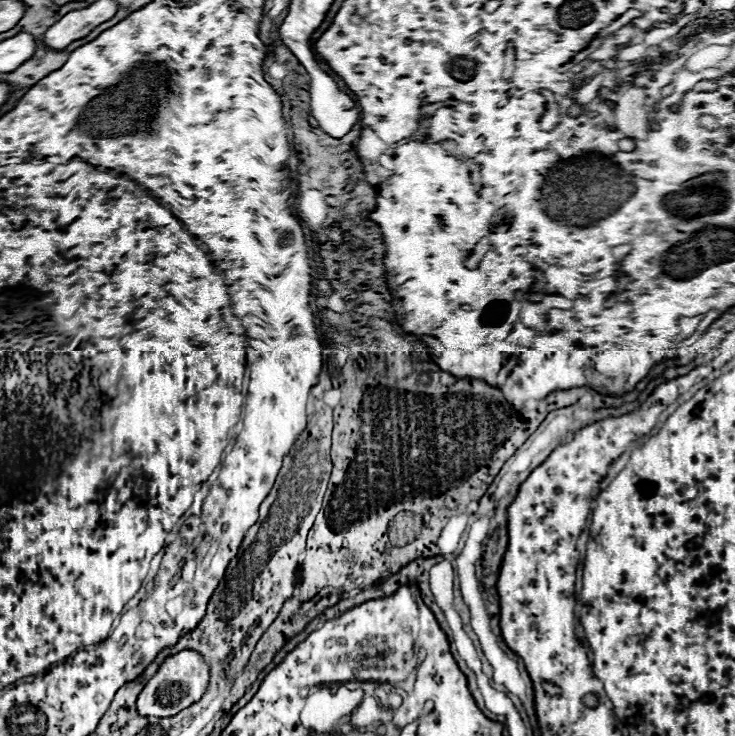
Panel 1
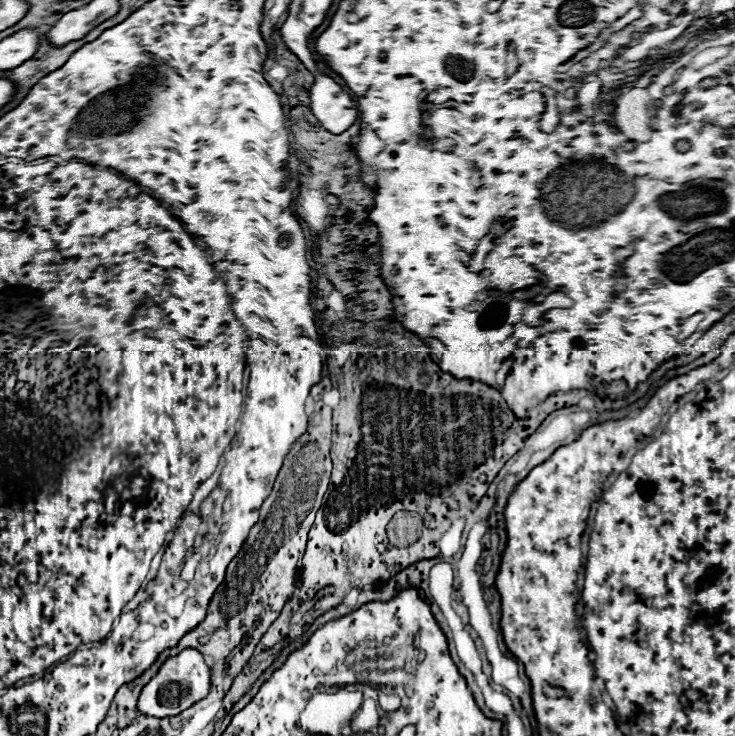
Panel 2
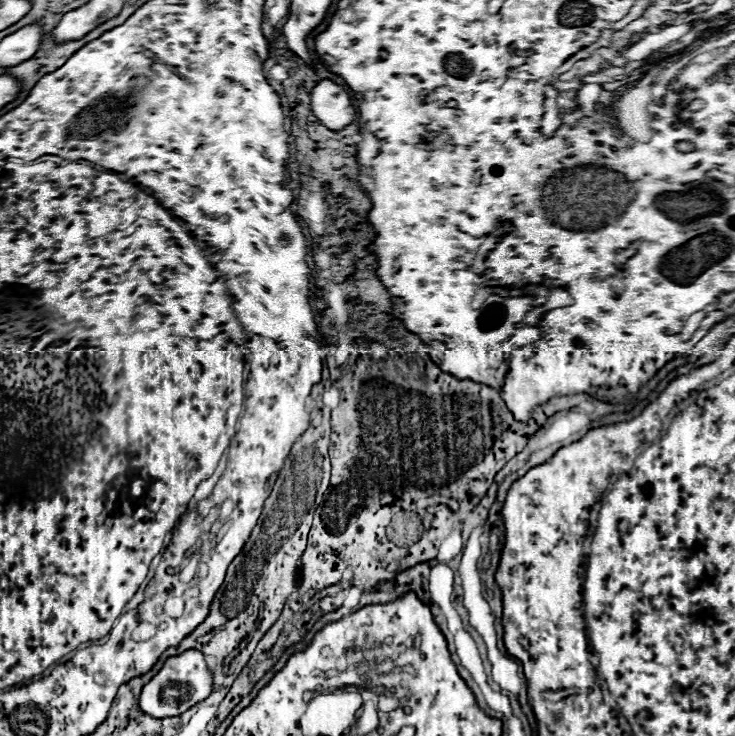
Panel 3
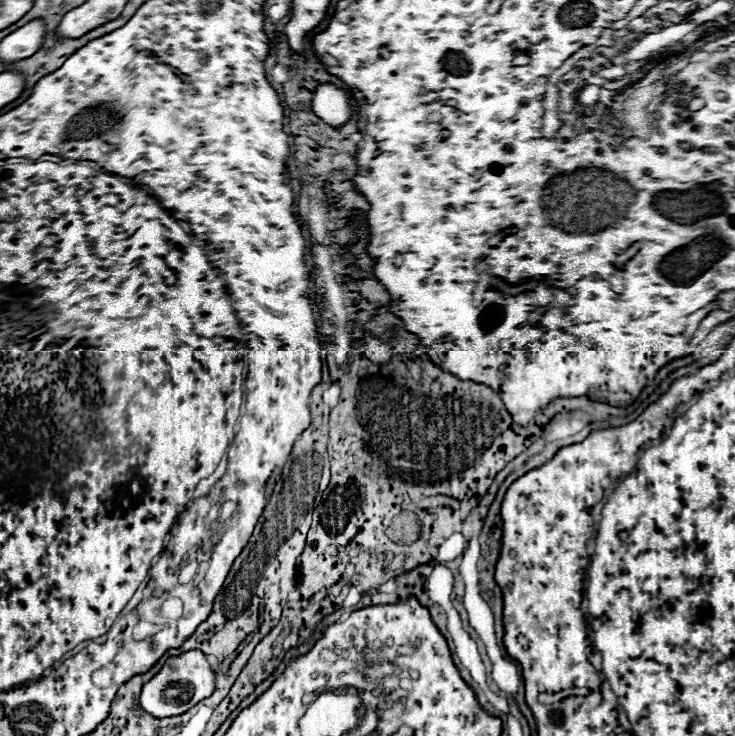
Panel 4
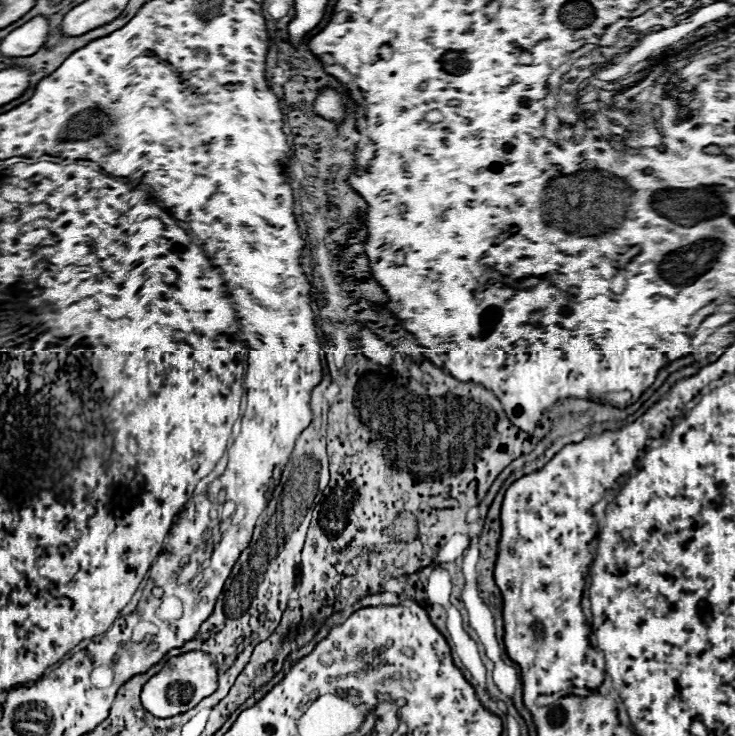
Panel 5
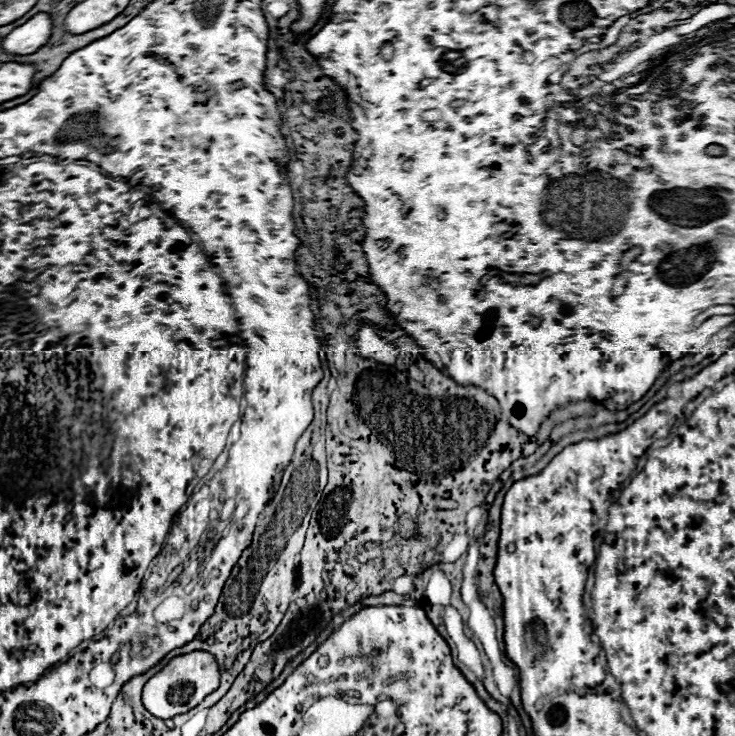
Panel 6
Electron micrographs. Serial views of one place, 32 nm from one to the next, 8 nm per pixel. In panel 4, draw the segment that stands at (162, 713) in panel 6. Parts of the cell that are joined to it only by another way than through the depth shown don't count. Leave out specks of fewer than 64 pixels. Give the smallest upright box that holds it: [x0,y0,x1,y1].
[140,650,216,718]

